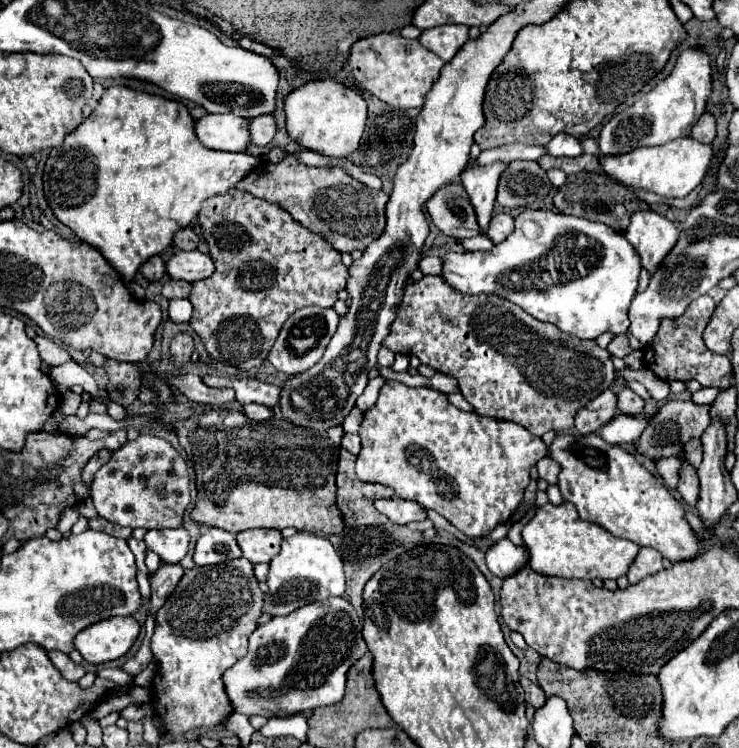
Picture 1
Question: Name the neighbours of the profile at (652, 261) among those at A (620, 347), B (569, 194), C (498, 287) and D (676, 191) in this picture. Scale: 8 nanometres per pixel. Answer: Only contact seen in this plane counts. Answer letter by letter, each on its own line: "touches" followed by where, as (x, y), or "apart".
A: apart
B: touches (632, 214)
C: touches (634, 249)
D: apart

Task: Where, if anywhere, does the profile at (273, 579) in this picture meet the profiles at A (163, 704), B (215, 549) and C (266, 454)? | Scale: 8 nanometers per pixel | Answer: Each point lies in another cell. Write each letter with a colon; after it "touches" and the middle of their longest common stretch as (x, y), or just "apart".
A: touches (262, 603)
B: apart
C: touches (313, 533)

